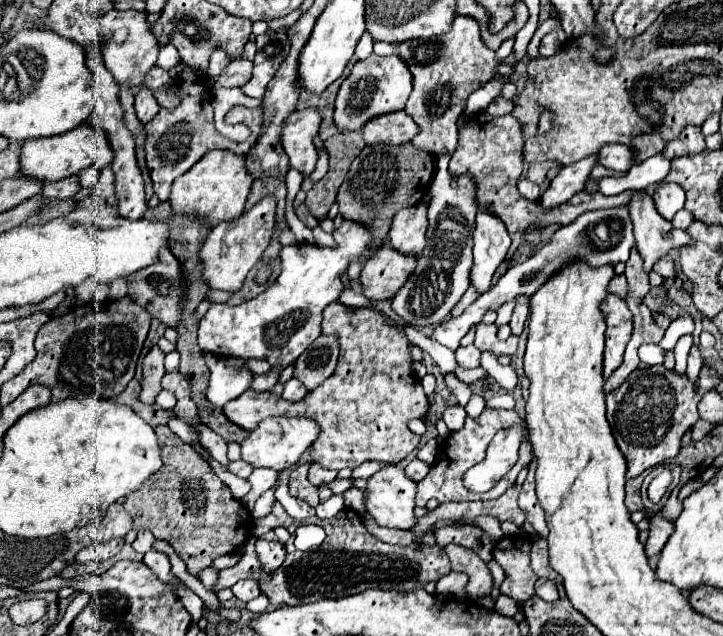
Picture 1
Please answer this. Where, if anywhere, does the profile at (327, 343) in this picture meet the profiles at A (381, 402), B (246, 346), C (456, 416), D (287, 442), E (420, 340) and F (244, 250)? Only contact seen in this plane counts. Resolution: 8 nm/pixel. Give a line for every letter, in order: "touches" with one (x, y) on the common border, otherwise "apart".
A: touches (336, 361)
B: touches (308, 347)
C: apart
D: apart
E: apart
F: apart

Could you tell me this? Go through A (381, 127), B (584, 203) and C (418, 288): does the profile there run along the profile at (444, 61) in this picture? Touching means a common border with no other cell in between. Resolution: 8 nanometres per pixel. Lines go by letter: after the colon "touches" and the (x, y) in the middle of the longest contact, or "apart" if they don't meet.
A: touches (413, 121)
B: touches (457, 142)
C: touches (442, 154)

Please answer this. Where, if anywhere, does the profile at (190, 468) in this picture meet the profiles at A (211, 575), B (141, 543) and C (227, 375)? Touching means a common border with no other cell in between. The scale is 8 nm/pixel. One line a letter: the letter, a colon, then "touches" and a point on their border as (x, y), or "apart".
A: touches (203, 568)
B: touches (149, 531)
C: apart

